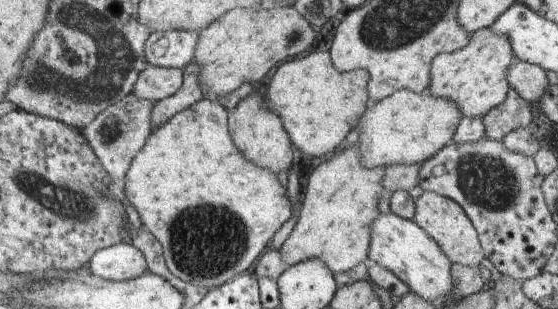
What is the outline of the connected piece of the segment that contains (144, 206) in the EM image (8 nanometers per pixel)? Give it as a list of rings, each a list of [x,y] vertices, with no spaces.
[[[205,98],[192,106],[192,108],[176,114],[163,127],[156,129],[148,138],[146,146],[136,154],[136,158],[134,158],[134,162],[132,162],[132,166],[130,166],[126,176],[127,199],[139,214],[144,228],[162,244],[168,269],[175,277],[181,278],[187,283],[209,289],[221,287],[228,281],[234,280],[238,275],[247,272],[248,268],[254,264],[254,260],[259,260],[261,255],[268,250],[280,228],[293,216],[292,204],[289,204],[286,192],[288,190],[280,184],[278,176],[272,170],[262,168],[262,166],[258,166],[242,156],[242,152],[238,150],[238,146],[234,144],[233,137],[230,135],[228,110],[213,98]]]

